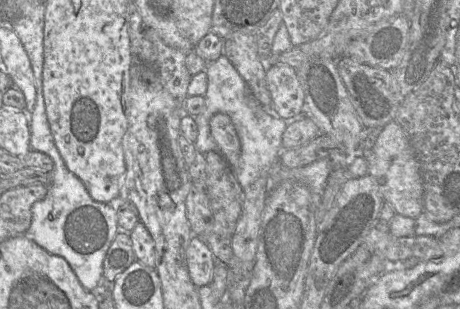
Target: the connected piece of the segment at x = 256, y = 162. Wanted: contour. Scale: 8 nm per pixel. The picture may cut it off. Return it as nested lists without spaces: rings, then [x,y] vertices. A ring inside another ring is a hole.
[[[223,54],[208,64],[205,73],[208,79],[207,91],[204,95],[205,107],[200,114],[192,116],[198,129],[198,136],[194,142],[195,148],[204,155],[209,151],[217,150],[210,133],[209,121],[216,113],[227,114],[234,125],[241,145],[240,161],[233,172],[241,187],[245,189],[258,177],[266,174],[268,176],[270,168],[283,149],[282,136],[288,124],[284,119],[275,115],[272,108],[265,110],[262,107],[240,74]]]

